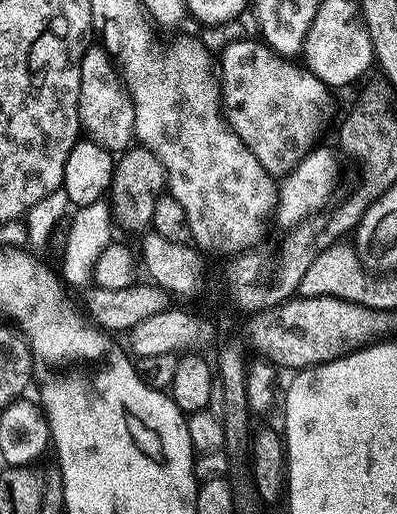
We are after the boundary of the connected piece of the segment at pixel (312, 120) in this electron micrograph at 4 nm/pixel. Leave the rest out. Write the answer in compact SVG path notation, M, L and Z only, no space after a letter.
M248 41L231 42L219 51L222 104L232 130L266 172L280 180L321 141L320 133L332 118L333 91L303 65L295 66L295 61L277 54L263 41Z

